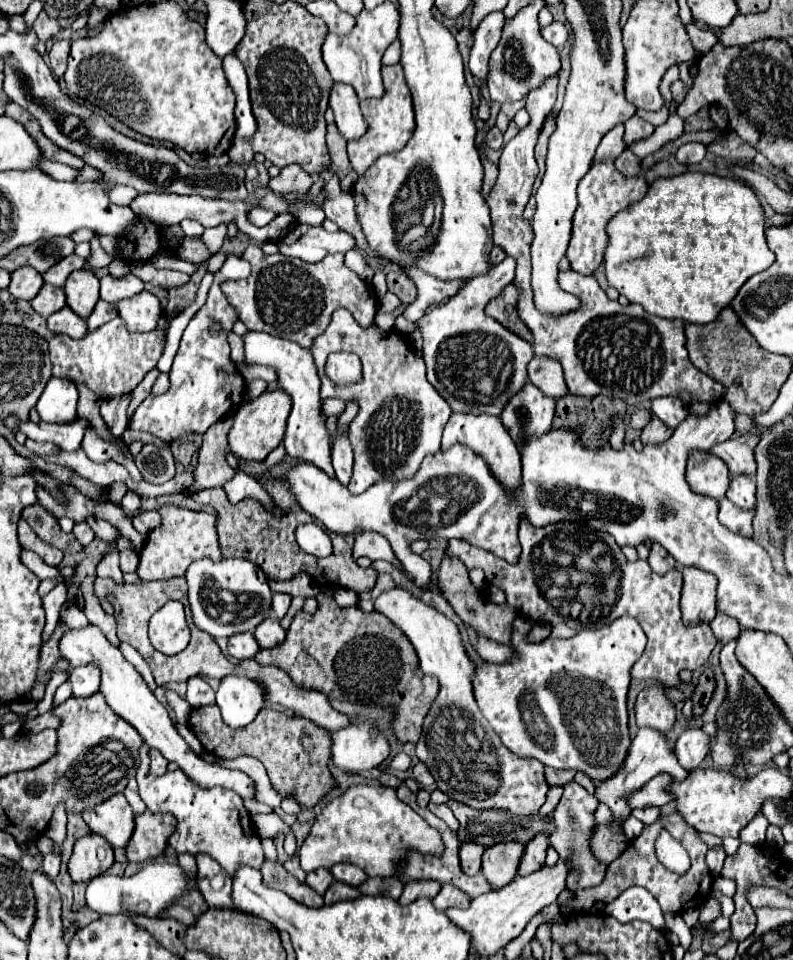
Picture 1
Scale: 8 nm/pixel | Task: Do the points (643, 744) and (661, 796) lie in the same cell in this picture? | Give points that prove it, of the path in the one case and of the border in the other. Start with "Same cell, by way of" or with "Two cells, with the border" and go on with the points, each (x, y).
Two cells, with the border (633, 809), (629, 807), (629, 797), (633, 796), (633, 793), (639, 792), (640, 788), (643, 788), (654, 776), (668, 773), (675, 779)

